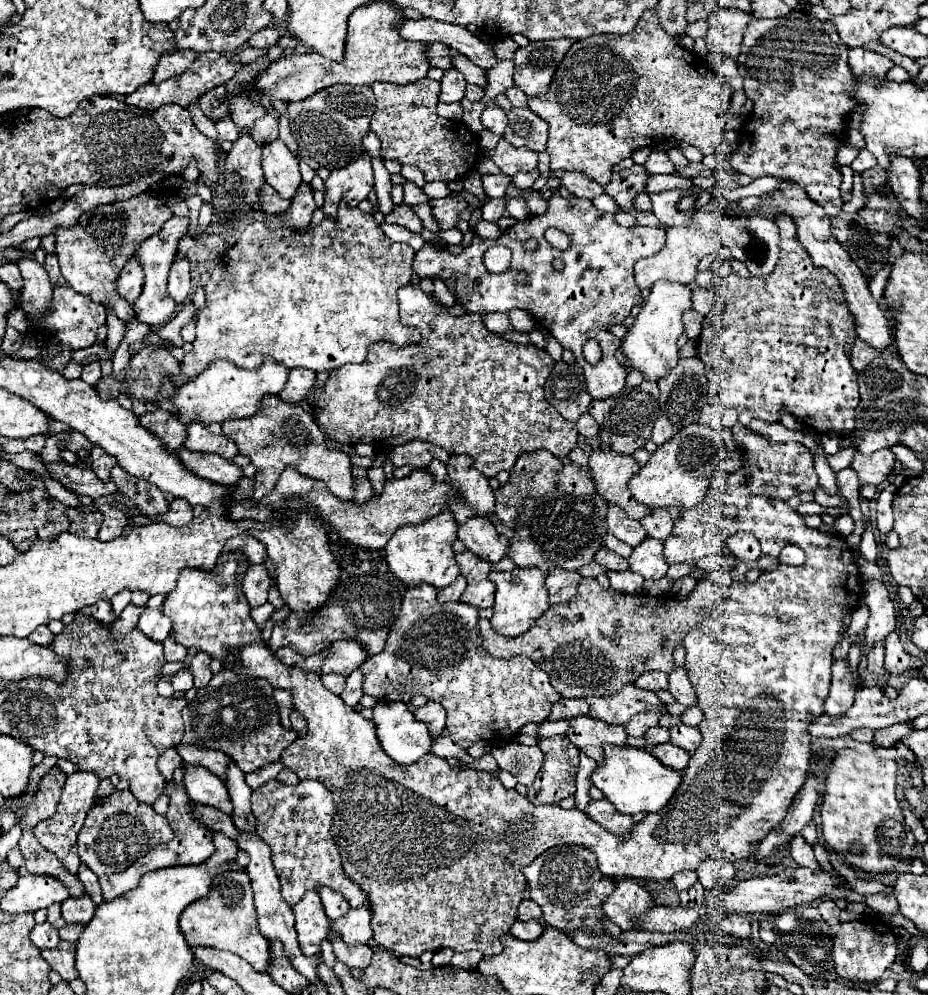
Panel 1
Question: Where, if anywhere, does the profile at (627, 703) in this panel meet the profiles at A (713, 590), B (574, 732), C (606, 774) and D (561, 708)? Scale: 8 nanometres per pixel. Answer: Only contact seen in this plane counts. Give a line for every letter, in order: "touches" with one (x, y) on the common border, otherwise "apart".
A: touches (610, 694)
B: touches (604, 721)
C: apart
D: touches (588, 705)

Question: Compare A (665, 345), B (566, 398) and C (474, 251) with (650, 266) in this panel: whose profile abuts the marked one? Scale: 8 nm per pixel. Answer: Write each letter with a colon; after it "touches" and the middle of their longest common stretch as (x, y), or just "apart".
A: touches (668, 282)
B: apart
C: touches (647, 256)

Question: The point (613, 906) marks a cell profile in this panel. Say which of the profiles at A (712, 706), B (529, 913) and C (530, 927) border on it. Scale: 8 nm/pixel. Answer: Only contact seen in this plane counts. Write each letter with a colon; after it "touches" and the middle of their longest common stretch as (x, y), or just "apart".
A: touches (630, 877)
B: apart
C: apart

